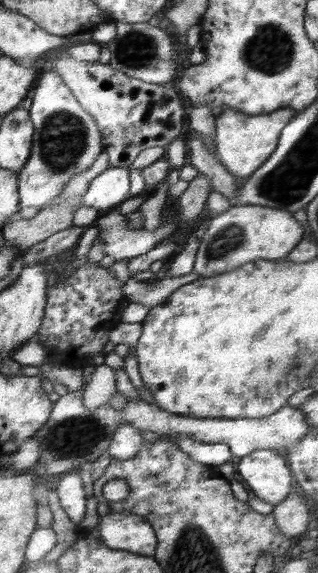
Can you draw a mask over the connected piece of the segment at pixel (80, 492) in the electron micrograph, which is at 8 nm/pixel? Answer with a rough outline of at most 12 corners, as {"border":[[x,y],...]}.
{"border":[[80,471],[57,481],[60,504],[79,525],[89,502]]}

